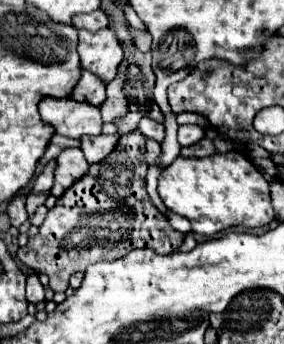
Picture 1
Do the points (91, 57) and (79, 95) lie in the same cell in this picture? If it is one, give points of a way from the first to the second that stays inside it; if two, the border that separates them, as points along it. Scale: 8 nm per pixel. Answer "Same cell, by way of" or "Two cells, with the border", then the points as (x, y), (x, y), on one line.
Two cells, with the border (83, 70), (91, 71), (94, 75), (97, 75), (104, 83), (107, 84)

